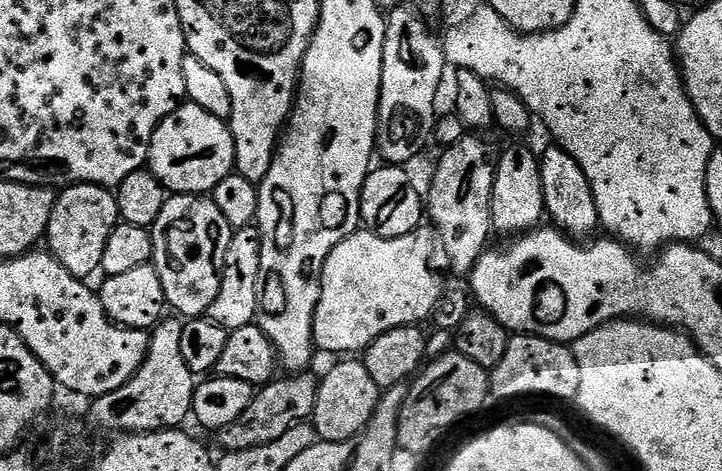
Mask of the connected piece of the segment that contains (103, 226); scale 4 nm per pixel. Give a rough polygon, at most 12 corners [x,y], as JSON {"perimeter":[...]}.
{"perimeter":[[74,184],[55,197],[47,251],[72,276],[100,272],[115,195]]}

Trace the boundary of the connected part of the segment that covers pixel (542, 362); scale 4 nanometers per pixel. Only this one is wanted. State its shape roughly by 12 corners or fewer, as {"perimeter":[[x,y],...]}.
{"perimeter":[[516,334],[491,369],[490,392],[578,394],[580,364],[569,345]]}

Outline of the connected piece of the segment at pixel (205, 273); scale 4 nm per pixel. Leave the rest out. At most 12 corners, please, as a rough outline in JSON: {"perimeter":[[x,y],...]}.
{"perimeter":[[172,194],[151,226],[169,309],[200,318],[232,241],[215,199]]}

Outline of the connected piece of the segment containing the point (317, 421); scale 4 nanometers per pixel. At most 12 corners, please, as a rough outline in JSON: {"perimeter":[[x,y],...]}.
{"perimeter":[[344,358],[316,390],[321,441],[368,425],[382,390],[363,362]]}

